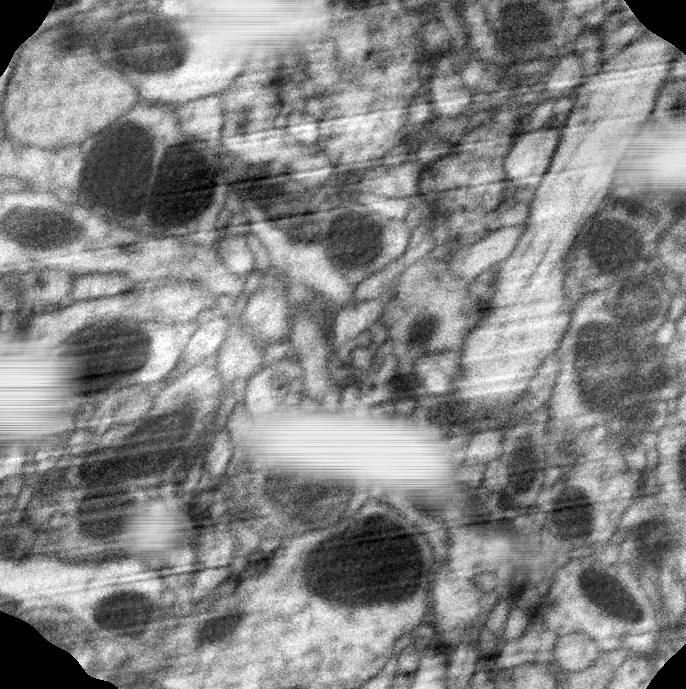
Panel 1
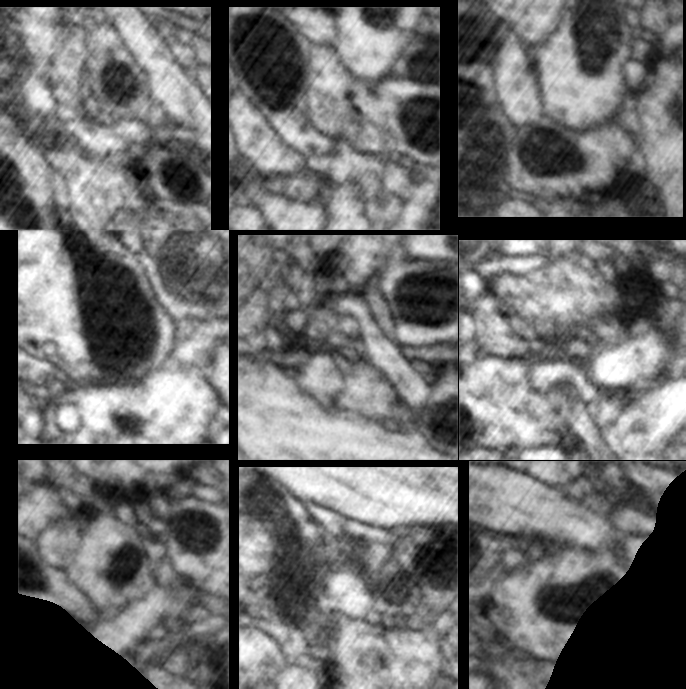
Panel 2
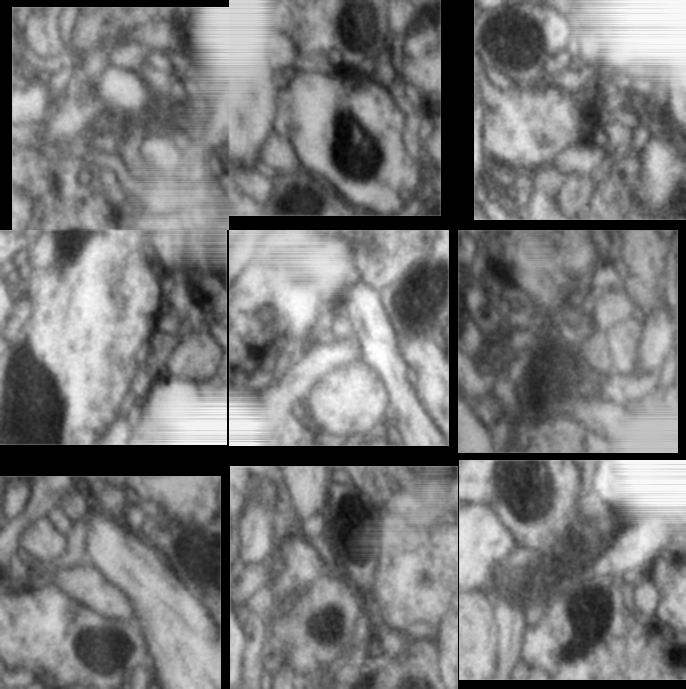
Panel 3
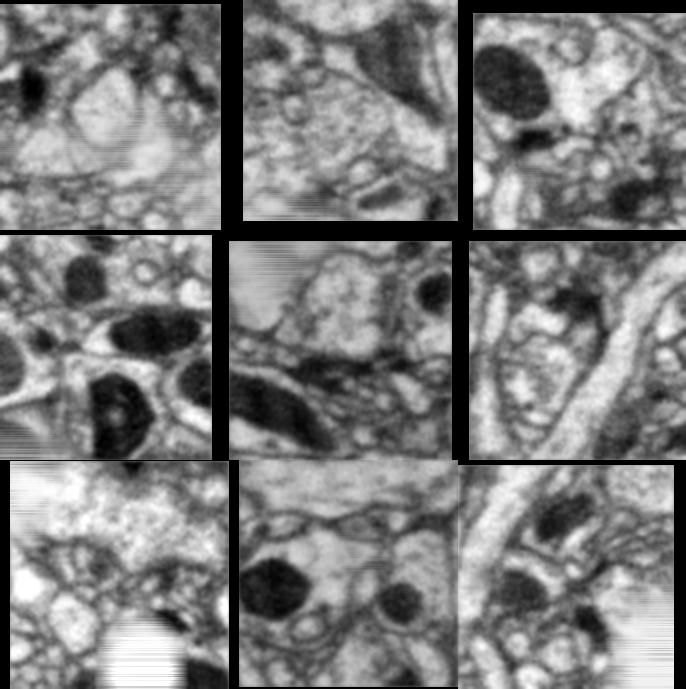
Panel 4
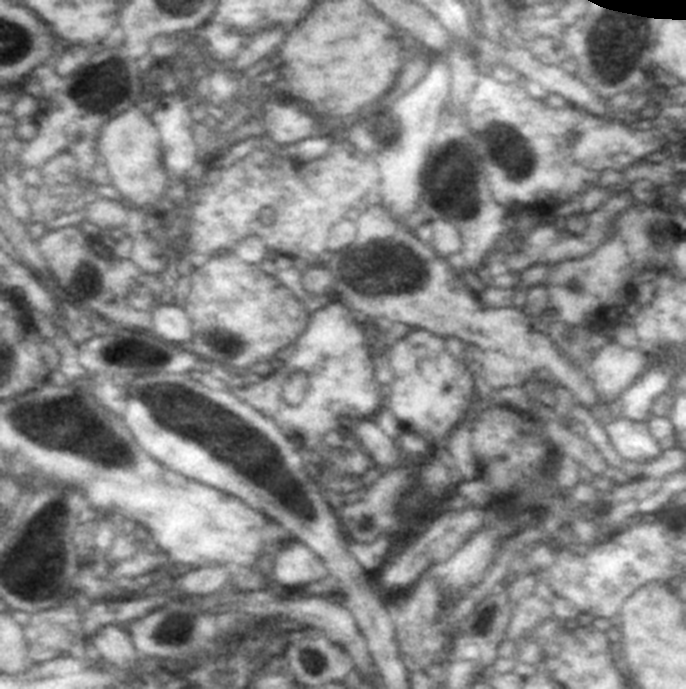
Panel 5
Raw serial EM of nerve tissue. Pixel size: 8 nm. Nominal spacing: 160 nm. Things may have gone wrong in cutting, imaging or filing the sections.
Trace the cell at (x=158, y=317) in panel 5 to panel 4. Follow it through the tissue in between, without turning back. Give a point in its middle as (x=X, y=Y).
(x=193, y=295)

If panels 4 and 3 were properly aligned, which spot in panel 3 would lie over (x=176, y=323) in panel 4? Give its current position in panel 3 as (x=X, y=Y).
(x=342, y=522)

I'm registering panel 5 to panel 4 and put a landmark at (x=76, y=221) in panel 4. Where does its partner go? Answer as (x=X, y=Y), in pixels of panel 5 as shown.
(x=74, y=233)

